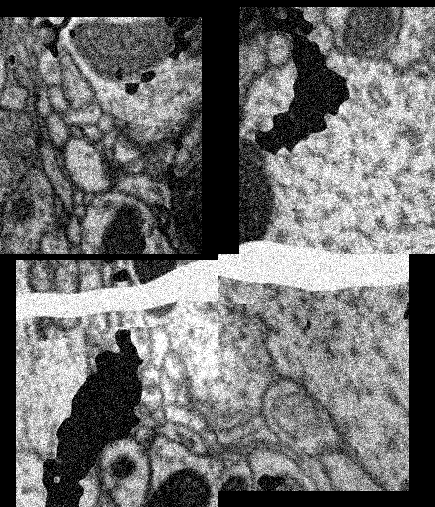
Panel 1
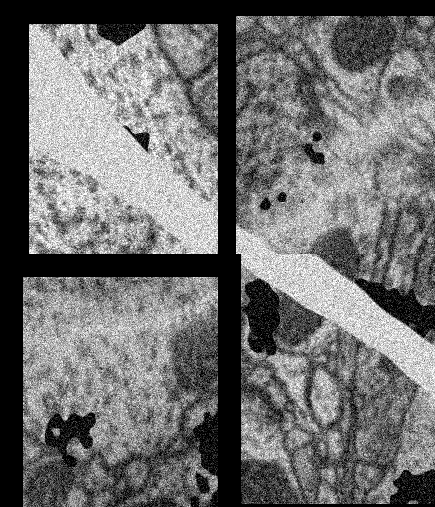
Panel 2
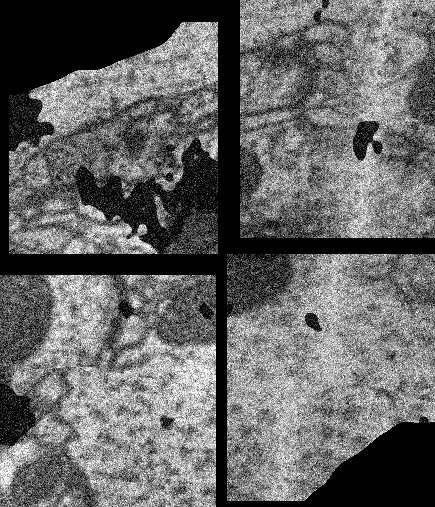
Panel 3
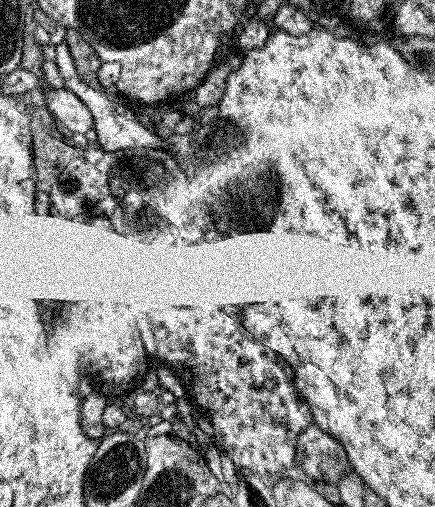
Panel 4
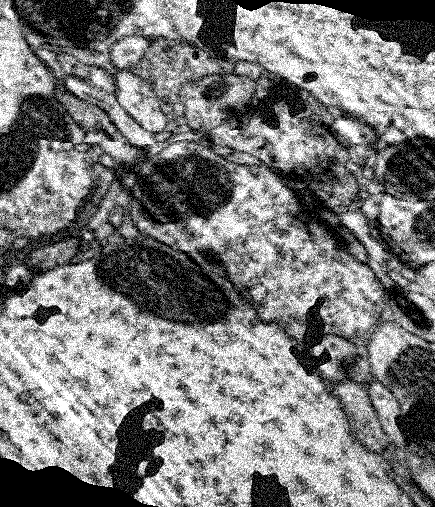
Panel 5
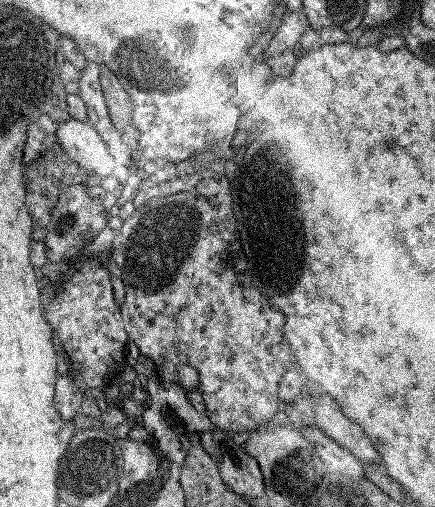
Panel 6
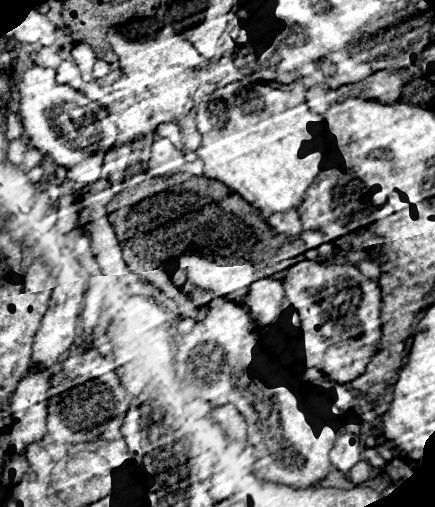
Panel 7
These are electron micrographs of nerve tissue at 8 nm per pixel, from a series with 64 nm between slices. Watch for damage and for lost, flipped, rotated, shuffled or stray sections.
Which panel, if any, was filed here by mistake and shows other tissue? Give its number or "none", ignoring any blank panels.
7

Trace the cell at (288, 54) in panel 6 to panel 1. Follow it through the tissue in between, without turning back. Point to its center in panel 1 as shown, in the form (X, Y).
(278, 47)

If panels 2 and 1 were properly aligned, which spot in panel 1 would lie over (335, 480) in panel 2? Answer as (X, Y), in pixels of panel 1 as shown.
(42, 86)

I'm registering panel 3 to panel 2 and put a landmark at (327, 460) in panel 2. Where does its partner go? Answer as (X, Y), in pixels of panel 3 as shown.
(52, 215)

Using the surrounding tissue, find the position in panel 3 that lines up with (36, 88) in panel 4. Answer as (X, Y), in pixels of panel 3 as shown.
(51, 183)

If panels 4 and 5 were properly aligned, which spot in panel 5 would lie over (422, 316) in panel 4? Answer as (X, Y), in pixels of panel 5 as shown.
(210, 473)

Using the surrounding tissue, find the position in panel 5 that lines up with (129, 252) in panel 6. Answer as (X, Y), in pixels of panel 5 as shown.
(195, 159)

